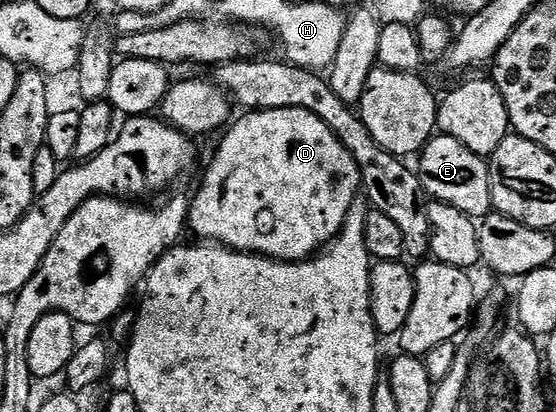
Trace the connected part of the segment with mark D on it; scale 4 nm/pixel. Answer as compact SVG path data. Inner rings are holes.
M269 109L253 111L244 116L244 119L236 118L222 132L223 140L220 141L219 148L216 149L215 156L212 157L211 164L203 175L203 184L200 185L195 199L193 195L189 203L190 230L195 230L200 235L198 238L208 243L232 247L235 251L250 251L253 255L266 255L269 259L279 259L283 263L299 263L302 259L309 259L338 235L354 199L361 194L361 176L357 161L351 156L349 149L341 145L333 129L329 129L329 125L321 121L321 117L305 109Z

